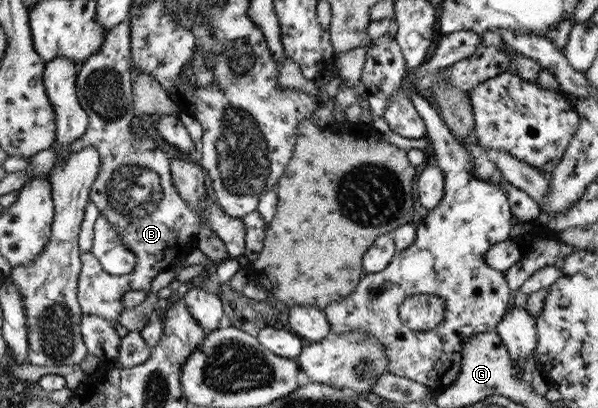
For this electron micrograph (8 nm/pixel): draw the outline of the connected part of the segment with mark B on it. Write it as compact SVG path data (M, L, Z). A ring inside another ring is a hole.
M124 20L120 22L120 24L110 28L107 30L106 38L104 38L104 44L102 44L102 48L96 52L96 54L92 54L88 60L86 60L85 64L80 66L78 70L77 79L76 79L76 94L80 103L80 106L84 109L84 112L87 112L89 116L89 125L87 131L84 133L84 136L80 138L80 140L76 140L76 142L72 142L72 146L70 146L70 153L74 153L80 151L80 149L84 149L84 145L94 145L96 149L98 149L100 155L100 170L96 175L96 180L94 184L91 186L92 192L89 195L89 200L92 201L96 208L100 211L100 216L104 216L106 220L108 220L108 224L112 224L112 228L116 228L116 234L120 234L120 238L122 238L122 244L126 244L128 248L130 248L132 253L136 254L137 258L137 266L135 270L130 274L126 274L123 276L112 276L106 272L100 265L98 259L94 256L93 252L87 251L83 252L80 255L81 260L81 271L78 278L77 285L77 300L81 309L81 312L84 316L98 316L109 320L111 323L116 322L118 318L120 318L121 313L125 311L125 305L123 304L123 297L126 292L132 290L142 290L143 292L149 293L151 289L152 281L163 272L162 270L166 270L169 268L178 268L180 263L180 258L186 259L190 254L193 254L198 249L198 232L200 232L200 222L202 222L202 218L206 220L206 224L210 226L210 230L214 230L216 232L216 236L224 242L226 246L226 251L231 257L240 257L244 255L245 252L245 236L246 236L246 225L244 225L244 221L241 218L234 218L228 213L224 212L224 209L218 205L215 201L214 197L211 195L210 191L209 196L204 199L204 207L202 209L196 209L196 207L190 207L184 199L178 194L174 183L171 178L171 170L170 170L170 159L168 159L168 155L166 152L163 152L158 146L156 146L156 142L153 139L149 139L148 137L142 138L140 137L139 142L135 142L134 135L132 135L132 131L130 131L130 125L132 124L132 118L137 114L133 104L133 94L132 94L132 76L133 76L133 60L131 57L131 28L129 25L130 22L128 20Z

